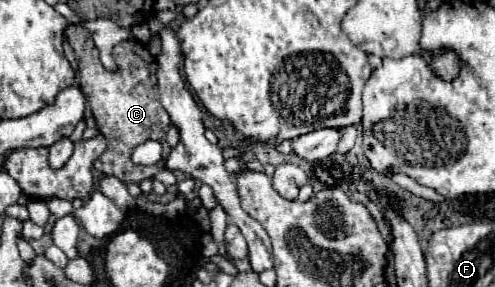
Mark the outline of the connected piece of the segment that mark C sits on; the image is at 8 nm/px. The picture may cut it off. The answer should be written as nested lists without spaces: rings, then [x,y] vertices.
[[[70,25],[66,29],[66,39],[72,45],[76,59],[80,63],[80,87],[82,87],[88,103],[92,105],[92,115],[98,123],[100,133],[108,139],[108,149],[96,159],[94,167],[98,171],[102,171],[104,175],[114,175],[114,177],[122,179],[124,183],[140,185],[144,179],[148,179],[156,171],[160,171],[164,167],[164,163],[160,163],[158,167],[134,165],[130,159],[134,147],[138,147],[140,143],[144,143],[148,139],[158,139],[164,145],[162,159],[166,159],[172,151],[166,143],[166,131],[168,131],[170,117],[158,99],[154,57],[148,53],[146,45],[142,45],[138,41],[122,41],[122,43],[118,43],[118,47],[112,49],[112,57],[118,65],[118,71],[110,73],[102,67],[102,63],[98,59],[98,49],[96,49],[90,33],[82,25]]]

